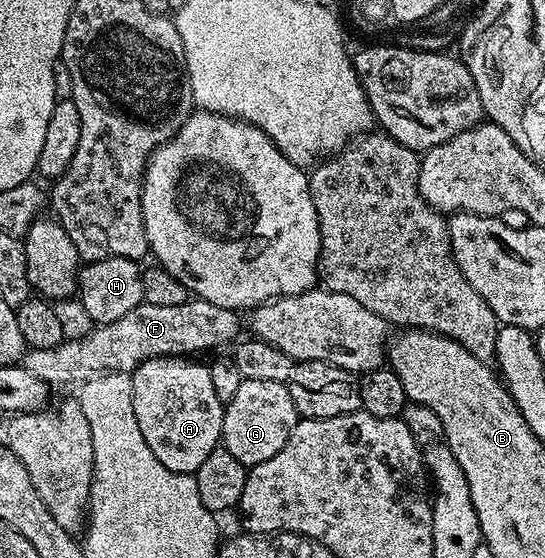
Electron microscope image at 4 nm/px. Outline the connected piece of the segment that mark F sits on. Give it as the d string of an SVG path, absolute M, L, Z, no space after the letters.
M190 298L186 302L182 302L182 306L154 306L142 303L134 306L134 310L130 310L130 314L122 314L122 318L118 318L114 322L93 327L92 331L80 340L65 340L63 344L53 348L34 348L25 351L22 366L30 374L34 374L34 378L42 378L49 386L72 384L75 380L85 382L101 373L125 372L131 374L139 364L150 358L159 356L191 357L196 354L192 352L208 352L211 348L222 347L223 344L230 343L229 345L231 345L241 335L241 333L239 334L240 316L241 313L237 309L214 306L214 302L206 302L199 298Z

